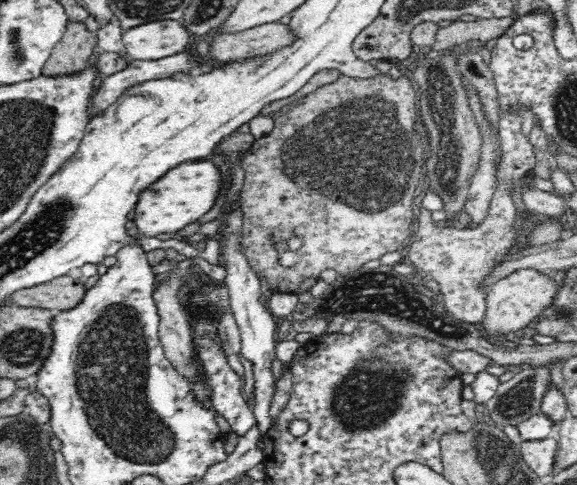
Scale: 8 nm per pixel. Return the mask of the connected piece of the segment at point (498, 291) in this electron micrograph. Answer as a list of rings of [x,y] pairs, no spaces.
[[[523,267],[514,271],[511,275],[496,281],[487,291],[486,303],[488,311],[482,323],[482,328],[488,336],[507,334],[524,329],[532,325],[542,311],[552,305],[557,294],[558,283],[554,278],[544,275],[534,267]]]

